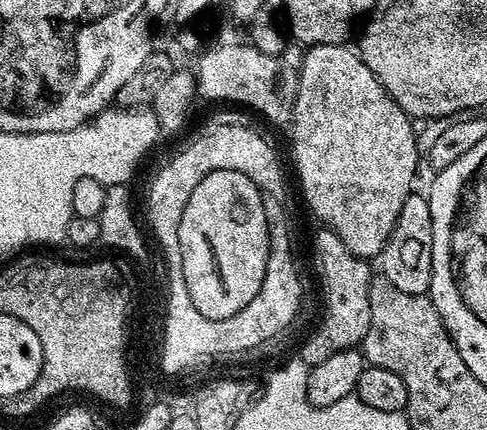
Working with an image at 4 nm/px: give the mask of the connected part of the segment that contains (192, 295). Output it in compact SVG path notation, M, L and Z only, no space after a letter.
M215 170L206 175L191 192L185 203L185 211L181 215L181 254L184 264L184 279L189 287L189 299L193 299L193 307L205 315L205 319L224 321L240 313L261 291L261 283L265 279L265 263L269 259L269 235L271 229L267 225L267 209L263 206L265 194L257 188L253 179L249 179L241 171Z

